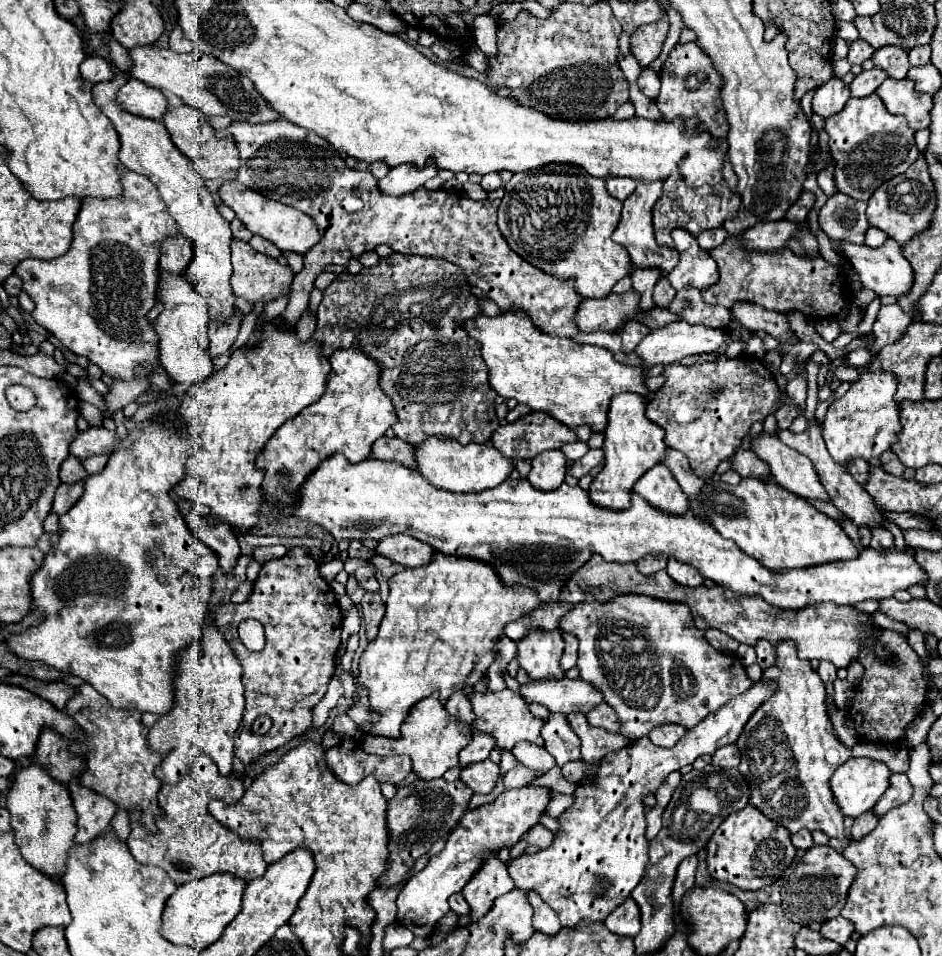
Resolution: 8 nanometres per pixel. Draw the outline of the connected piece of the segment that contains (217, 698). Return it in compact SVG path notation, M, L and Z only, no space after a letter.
M206 623L204 627L204 637L200 641L202 645L202 657L196 657L190 649L184 649L180 659L178 659L178 675L174 679L174 697L176 703L172 707L170 713L162 715L148 731L148 747L154 753L162 753L162 763L160 763L160 771L156 771L156 777L160 779L160 783L168 783L168 785L176 785L180 781L180 777L184 775L186 769L190 769L190 763L198 757L198 755L208 755L218 771L222 775L232 775L232 759L234 759L234 731L240 727L242 723L242 711L244 711L244 685L242 685L242 667L238 663L238 659L234 659L232 649L228 647L228 643L224 641L224 637L218 633L218 629L210 623Z

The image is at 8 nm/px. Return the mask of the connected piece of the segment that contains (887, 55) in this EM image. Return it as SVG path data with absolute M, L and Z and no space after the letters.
M882 47L872 55L872 61L878 69L886 71L890 79L904 79L906 71L910 69L908 51L896 47Z

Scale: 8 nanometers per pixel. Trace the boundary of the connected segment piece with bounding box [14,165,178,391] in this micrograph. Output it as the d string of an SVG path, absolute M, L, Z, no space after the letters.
M122 167L122 187L124 195L118 199L84 199L78 219L74 223L74 239L70 249L56 259L24 259L16 267L16 275L22 279L22 291L34 301L32 319L48 329L54 337L62 341L66 349L76 355L88 357L110 377L132 379L138 373L140 363L150 363L154 367L150 375L152 391L170 391L170 381L166 371L158 365L158 335L146 313L156 305L158 293L158 259L160 243L164 237L178 233L178 227L170 213L166 211L160 193L150 179L128 171Z

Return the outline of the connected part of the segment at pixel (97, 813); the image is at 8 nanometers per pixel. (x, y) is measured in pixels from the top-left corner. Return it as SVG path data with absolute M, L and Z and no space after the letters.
M74 779L68 789L74 801L74 809L78 813L78 833L74 837L74 843L84 845L104 835L110 829L108 825L116 813L116 805L110 799L80 787L78 779Z

